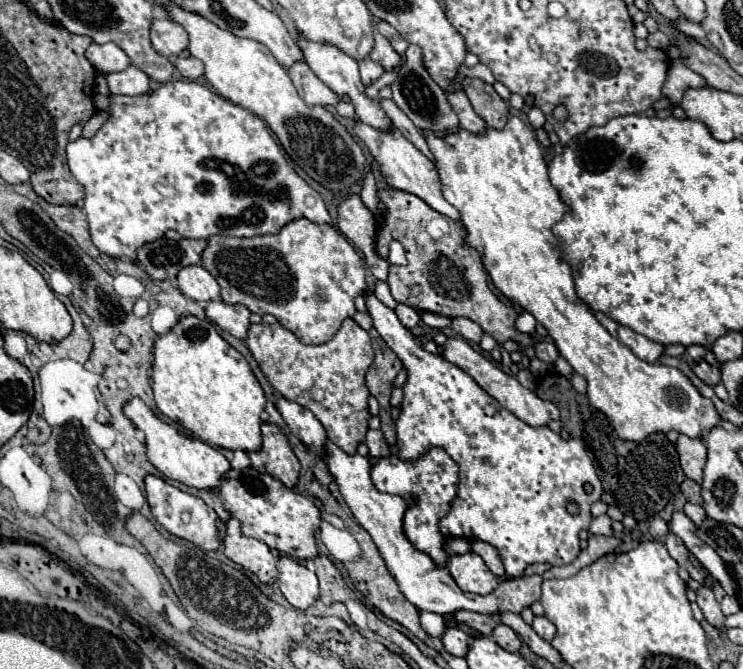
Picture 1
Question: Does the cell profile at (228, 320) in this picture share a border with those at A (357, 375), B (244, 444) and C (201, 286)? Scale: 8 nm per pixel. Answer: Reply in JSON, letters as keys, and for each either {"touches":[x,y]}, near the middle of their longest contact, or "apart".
{"A":{"touches":[247,331]},"B":{"touches":[210,321]},"C":{"touches":[210,300]}}

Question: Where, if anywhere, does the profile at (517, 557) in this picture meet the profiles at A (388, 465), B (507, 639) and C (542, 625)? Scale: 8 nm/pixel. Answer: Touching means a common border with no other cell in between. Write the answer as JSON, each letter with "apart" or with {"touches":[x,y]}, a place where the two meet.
{"A":{"touches":[458,477]},"B":"apart","C":"apart"}

